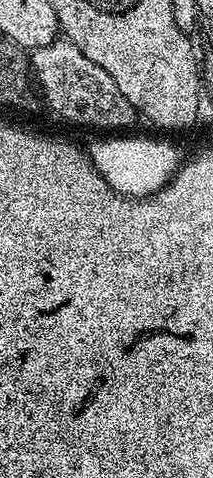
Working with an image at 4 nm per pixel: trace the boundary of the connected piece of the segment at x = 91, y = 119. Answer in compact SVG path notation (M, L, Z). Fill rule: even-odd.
M57 38L49 46L34 49L30 56L29 68L33 78L37 82L43 81L51 104L66 107L69 125L77 123L83 128L104 128L104 133L119 134L130 129L127 127L137 120L135 108L129 98L117 90L117 82L113 82L97 62L89 62L89 58L85 58L85 54L81 54L70 40Z

